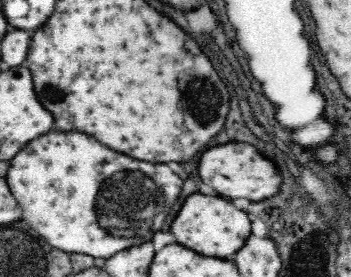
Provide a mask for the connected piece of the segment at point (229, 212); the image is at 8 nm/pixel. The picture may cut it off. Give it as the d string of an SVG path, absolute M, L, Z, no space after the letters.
M198 193L198 195L192 195L184 203L182 211L178 213L178 219L174 219L174 223L172 223L172 233L176 235L176 239L180 243L188 245L190 249L194 249L202 255L236 261L234 255L242 247L246 247L246 241L252 235L252 221L246 211L236 209L230 201Z

